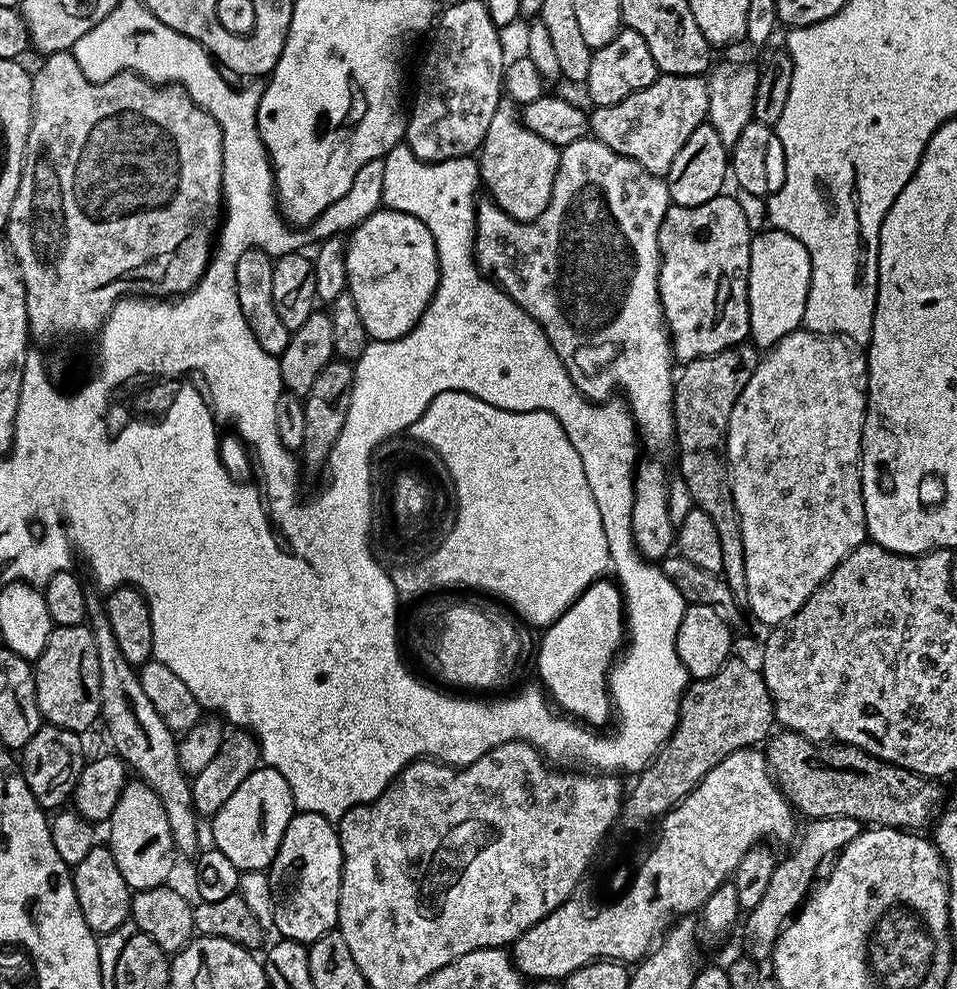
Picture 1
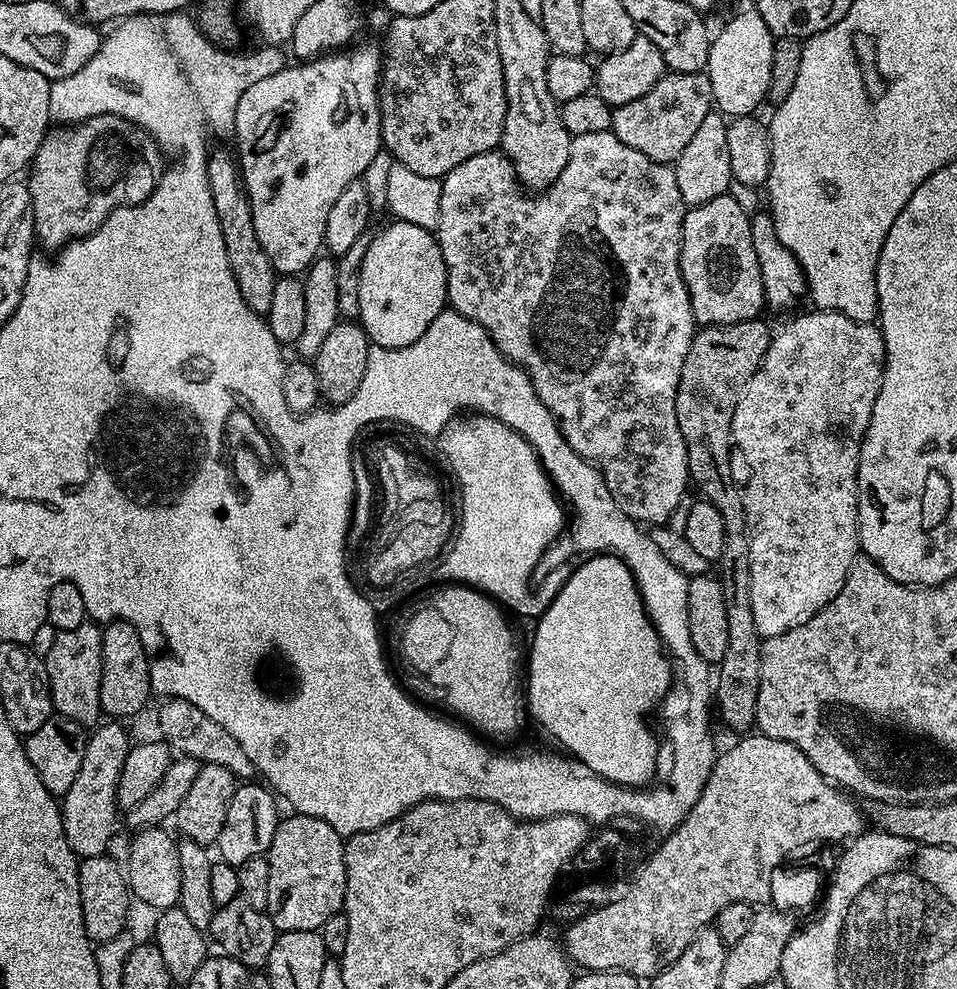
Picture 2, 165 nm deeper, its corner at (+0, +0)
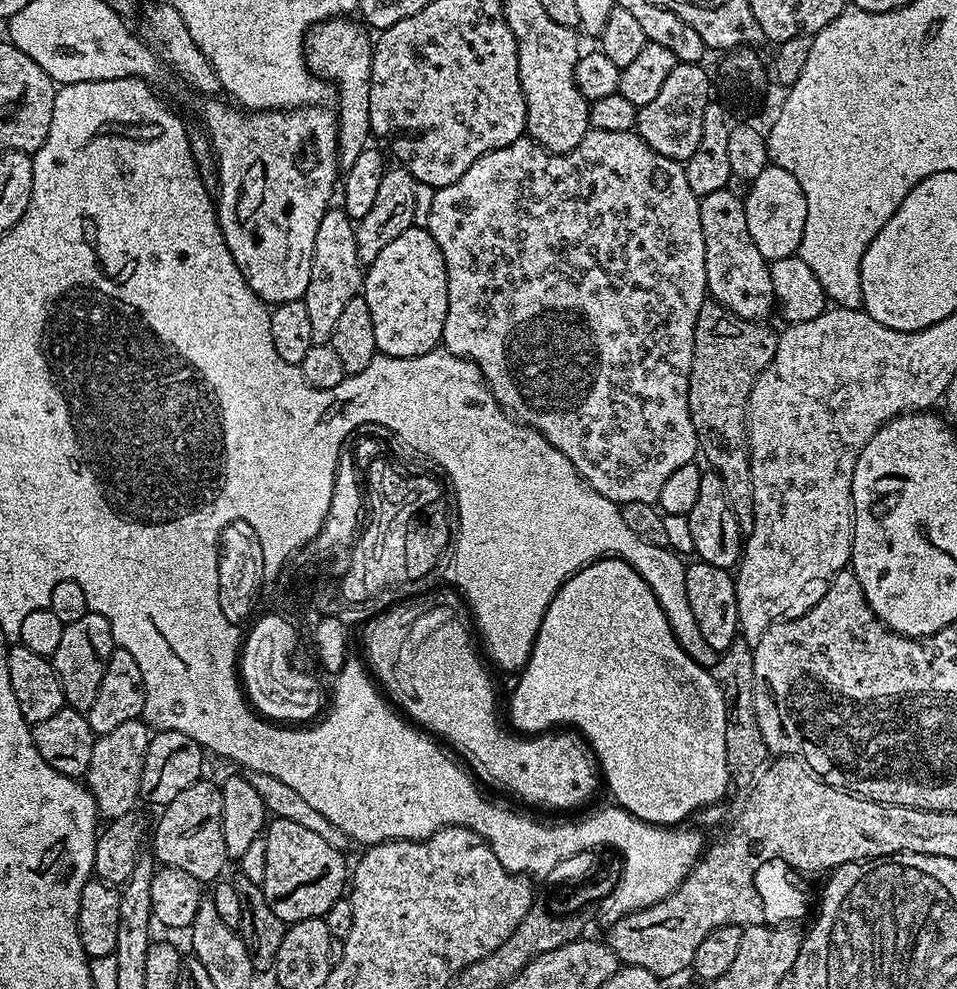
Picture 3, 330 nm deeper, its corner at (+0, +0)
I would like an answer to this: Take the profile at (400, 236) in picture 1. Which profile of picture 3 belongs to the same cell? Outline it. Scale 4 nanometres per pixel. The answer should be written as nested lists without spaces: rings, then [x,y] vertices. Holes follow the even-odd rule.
[[[427,227],[408,228],[382,249],[382,254],[367,265],[362,295],[370,306],[377,353],[414,358],[437,351],[446,326],[448,275],[442,250]]]

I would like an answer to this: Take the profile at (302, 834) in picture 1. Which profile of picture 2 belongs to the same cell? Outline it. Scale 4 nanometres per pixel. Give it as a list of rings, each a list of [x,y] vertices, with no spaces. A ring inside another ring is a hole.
[[[288,814],[276,826],[274,842],[267,850],[270,866],[270,894],[267,913],[274,922],[277,933],[323,929],[326,921],[344,906],[344,840],[326,822],[313,816]]]

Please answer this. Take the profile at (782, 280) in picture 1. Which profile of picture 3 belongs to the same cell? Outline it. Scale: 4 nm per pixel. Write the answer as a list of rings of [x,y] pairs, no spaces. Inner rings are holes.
[[[769,163],[768,168],[751,180],[747,188],[748,196],[743,197],[746,230],[750,230],[754,246],[765,254],[795,253],[802,242],[806,218],[806,194],[802,194],[798,178],[794,178],[790,170],[782,170],[777,164]]]

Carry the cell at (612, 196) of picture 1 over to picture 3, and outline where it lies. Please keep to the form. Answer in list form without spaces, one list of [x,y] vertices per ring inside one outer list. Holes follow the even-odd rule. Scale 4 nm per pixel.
[[[592,128],[574,150],[553,156],[531,138],[521,138],[488,152],[458,182],[435,189],[430,206],[428,233],[438,242],[448,275],[448,305],[443,347],[456,356],[465,356],[482,370],[484,381],[500,407],[509,416],[538,430],[562,450],[583,480],[598,494],[621,505],[646,502],[655,505],[666,478],[678,466],[693,463],[698,456],[694,422],[690,422],[688,383],[694,354],[694,326],[698,310],[706,303],[706,246],[702,238],[700,200],[686,182],[684,164],[658,154],[635,131],[615,132]]]

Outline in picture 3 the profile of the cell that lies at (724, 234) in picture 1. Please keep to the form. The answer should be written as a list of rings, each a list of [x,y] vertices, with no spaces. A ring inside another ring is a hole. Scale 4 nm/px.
[[[723,188],[700,200],[702,238],[706,246],[707,295],[747,320],[763,321],[774,312],[774,282],[770,282],[769,261],[765,253],[754,246],[750,230],[746,230],[746,210],[743,199]]]

